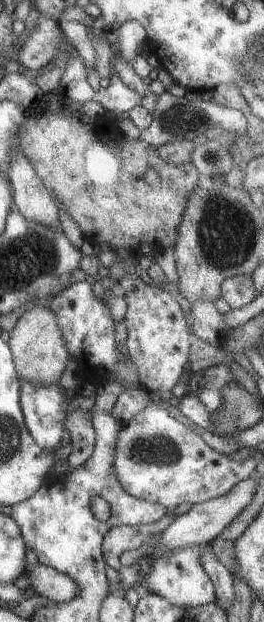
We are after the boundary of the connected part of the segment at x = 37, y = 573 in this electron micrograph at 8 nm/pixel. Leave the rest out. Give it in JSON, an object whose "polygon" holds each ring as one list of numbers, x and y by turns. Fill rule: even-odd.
{"polygon":[[40,563,35,566,26,564,25,573,29,586,35,591,36,596,44,596,52,604,68,604,70,600,76,600,79,594,76,583,53,568]]}

